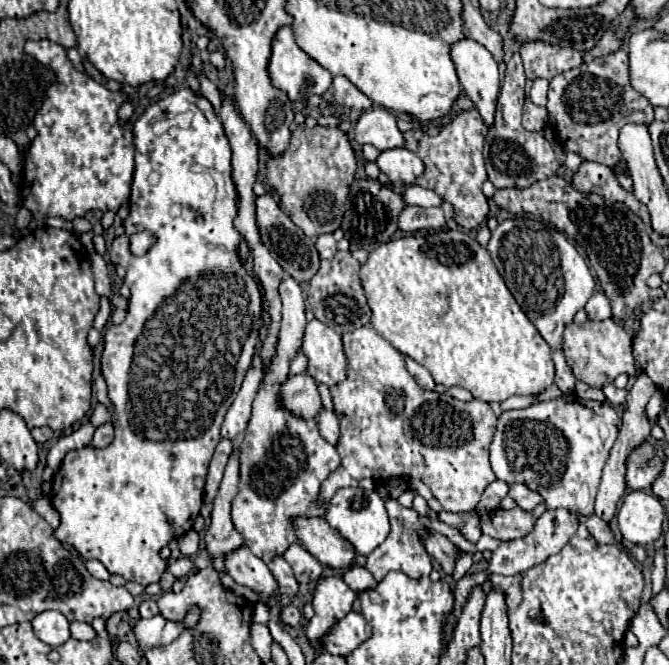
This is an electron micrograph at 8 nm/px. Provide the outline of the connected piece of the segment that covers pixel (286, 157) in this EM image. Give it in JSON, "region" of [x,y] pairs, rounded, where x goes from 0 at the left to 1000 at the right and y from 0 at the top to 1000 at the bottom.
{"region":[[[445,188],[445,194],[436,197],[430,224],[398,242],[398,278],[404,278],[407,296],[436,335],[466,359],[508,344],[529,263],[532,233],[523,206],[505,191],[472,188],[463,194]]]}

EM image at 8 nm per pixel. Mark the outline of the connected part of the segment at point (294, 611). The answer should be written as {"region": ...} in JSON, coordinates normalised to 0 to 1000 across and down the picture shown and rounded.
{"region":[[[433,910],[433,913],[422,916],[422,934],[425,934],[425,937],[430,937],[433,943],[442,943],[448,931],[451,931],[451,919],[448,919],[445,913]]]}

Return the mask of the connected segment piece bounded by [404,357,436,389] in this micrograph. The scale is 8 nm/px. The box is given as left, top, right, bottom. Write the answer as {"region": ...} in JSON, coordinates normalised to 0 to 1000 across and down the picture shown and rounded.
{"region":[[[604,537],[604,546],[607,546],[607,558],[622,570],[622,576],[628,579],[628,582],[634,582],[634,585],[649,585],[649,570],[643,567],[643,561],[640,561],[640,555],[634,555],[631,549],[625,549],[619,540],[613,540],[613,537]]]}

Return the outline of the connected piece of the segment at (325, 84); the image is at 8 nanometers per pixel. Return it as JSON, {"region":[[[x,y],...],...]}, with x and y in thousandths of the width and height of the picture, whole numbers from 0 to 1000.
{"region":[[[422,41],[422,44],[413,50],[410,65],[407,65],[407,86],[404,86],[404,101],[401,101],[401,107],[404,107],[407,125],[410,125],[413,131],[425,134],[436,152],[451,149],[451,146],[460,146],[460,143],[481,143],[481,140],[496,128],[496,113],[493,113],[493,107],[487,107],[481,98],[475,98],[463,83],[457,83],[457,80],[445,71],[436,41]]]}

